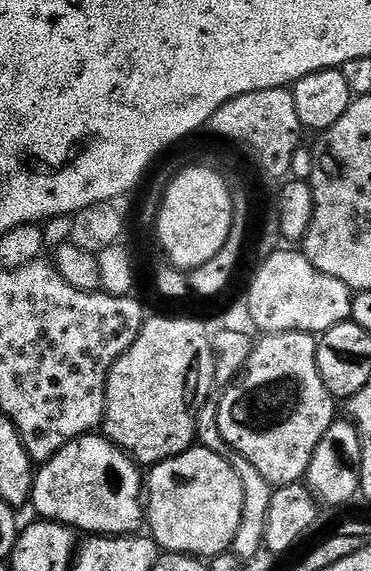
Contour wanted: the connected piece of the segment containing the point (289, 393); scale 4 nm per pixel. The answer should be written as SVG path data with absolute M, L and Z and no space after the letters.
M301 332L264 335L251 349L246 371L219 400L222 443L249 458L272 486L298 484L311 465L321 438L337 418L336 401L317 370L318 339Z

